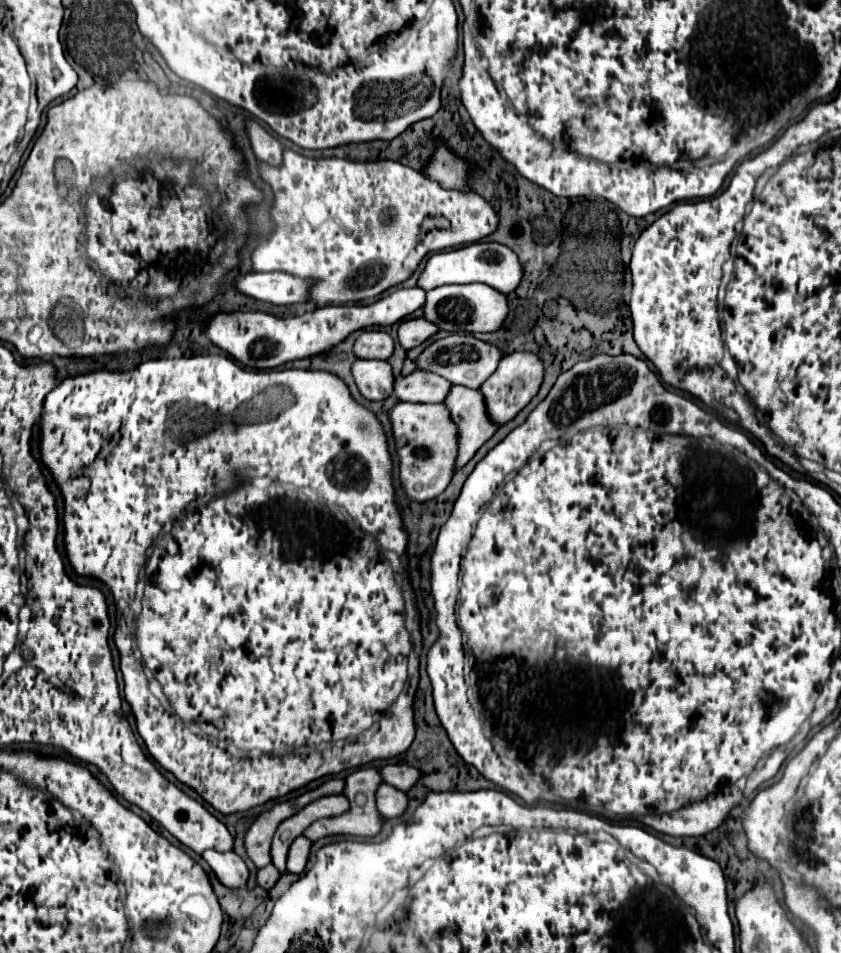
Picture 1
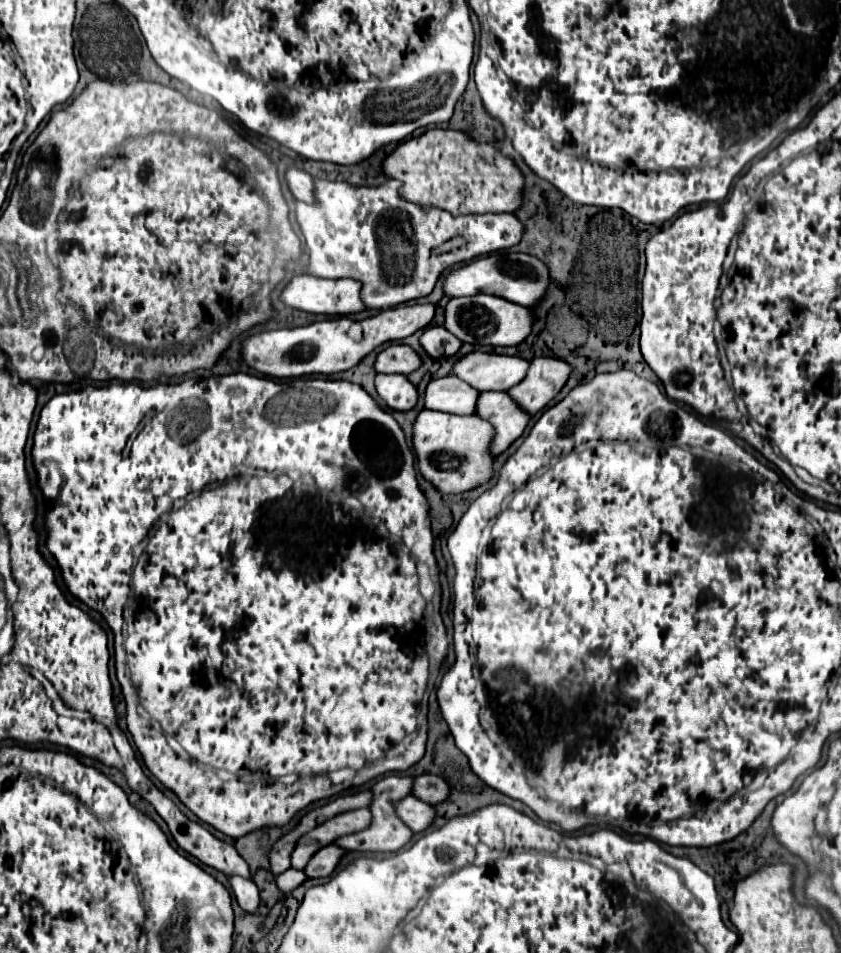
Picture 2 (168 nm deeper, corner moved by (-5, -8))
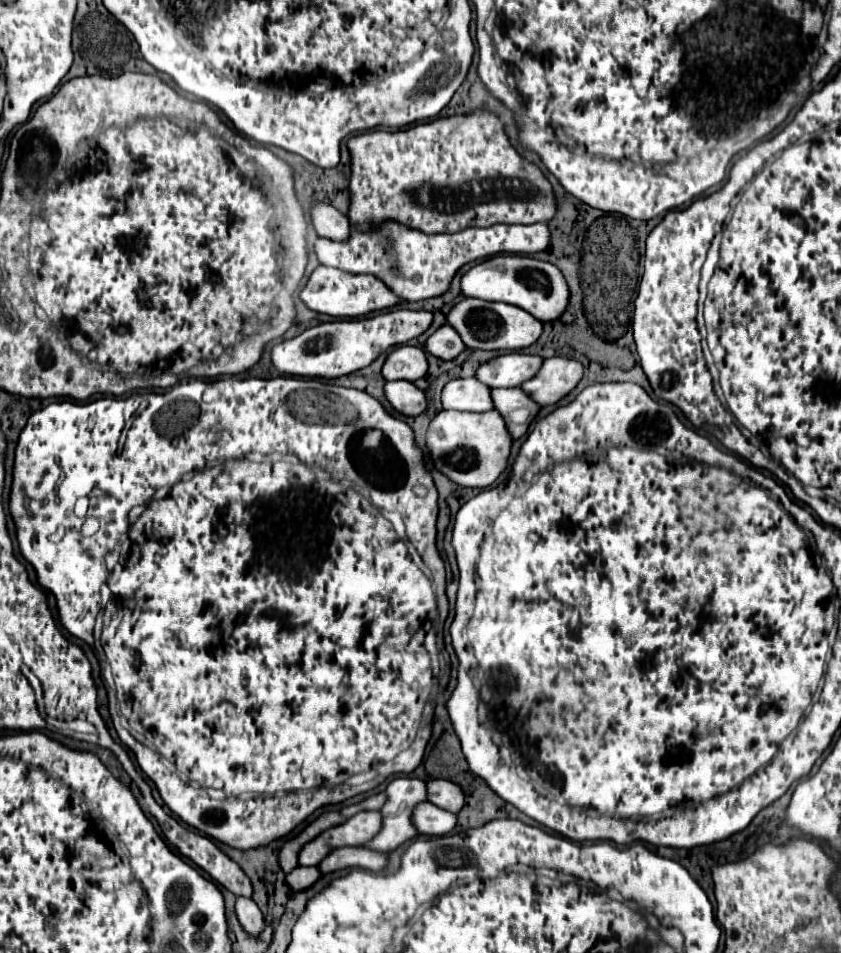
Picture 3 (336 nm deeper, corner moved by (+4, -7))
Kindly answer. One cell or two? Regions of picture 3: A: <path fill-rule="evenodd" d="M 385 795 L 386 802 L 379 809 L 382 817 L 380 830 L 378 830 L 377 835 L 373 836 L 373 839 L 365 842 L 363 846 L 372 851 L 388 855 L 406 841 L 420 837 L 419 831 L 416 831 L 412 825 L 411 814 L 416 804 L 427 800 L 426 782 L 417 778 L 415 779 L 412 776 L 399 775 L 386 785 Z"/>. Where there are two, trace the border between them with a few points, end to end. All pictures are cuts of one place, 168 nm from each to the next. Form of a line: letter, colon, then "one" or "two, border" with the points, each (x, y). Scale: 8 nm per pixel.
A: one

